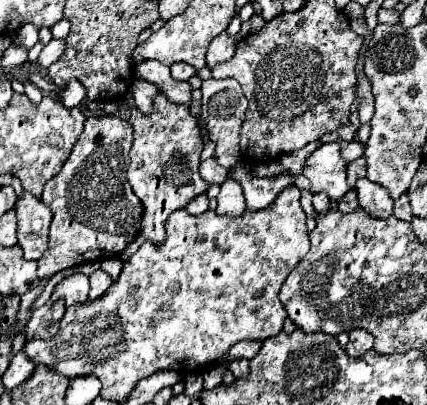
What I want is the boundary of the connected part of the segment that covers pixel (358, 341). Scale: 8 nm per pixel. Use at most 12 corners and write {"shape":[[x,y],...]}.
{"shape":[[364,329],[350,331],[346,353],[356,359],[374,345]]}

